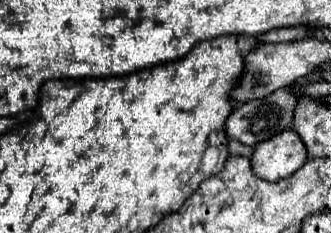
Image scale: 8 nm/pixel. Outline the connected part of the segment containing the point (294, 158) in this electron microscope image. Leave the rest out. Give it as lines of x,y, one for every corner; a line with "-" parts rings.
283,131
253,147
251,169
259,179
279,181
293,175
307,161
307,149
295,131

